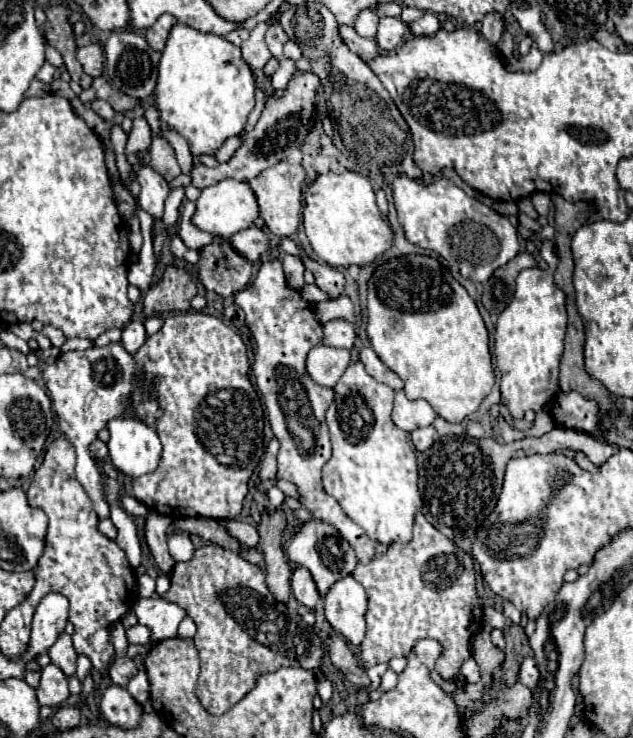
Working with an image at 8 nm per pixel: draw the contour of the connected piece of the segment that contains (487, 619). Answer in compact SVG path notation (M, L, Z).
M484 606L482 610L484 610L484 616L482 616L482 618L484 618L484 628L486 628L486 630L492 630L492 628L504 628L506 618L504 618L502 612L494 610L492 606Z

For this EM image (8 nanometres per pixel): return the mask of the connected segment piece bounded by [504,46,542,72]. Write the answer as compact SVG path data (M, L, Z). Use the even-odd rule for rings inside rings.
M532 46L532 50L526 56L504 58L506 67L512 72L532 72L538 68L538 64L542 62L542 54L538 52L538 48Z

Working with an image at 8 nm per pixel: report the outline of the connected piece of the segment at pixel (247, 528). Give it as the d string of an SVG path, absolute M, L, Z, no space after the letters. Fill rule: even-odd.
M226 520L226 522L220 522L220 524L238 542L242 542L246 546L252 546L252 548L258 544L258 532L256 532L254 526L246 524L246 522L238 522L238 520Z

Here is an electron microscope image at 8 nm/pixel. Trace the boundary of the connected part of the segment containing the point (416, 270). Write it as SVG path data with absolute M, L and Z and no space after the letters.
M404 254L380 264L368 280L366 334L376 356L404 380L410 400L426 400L438 416L462 422L494 386L488 330L476 302L436 258Z

